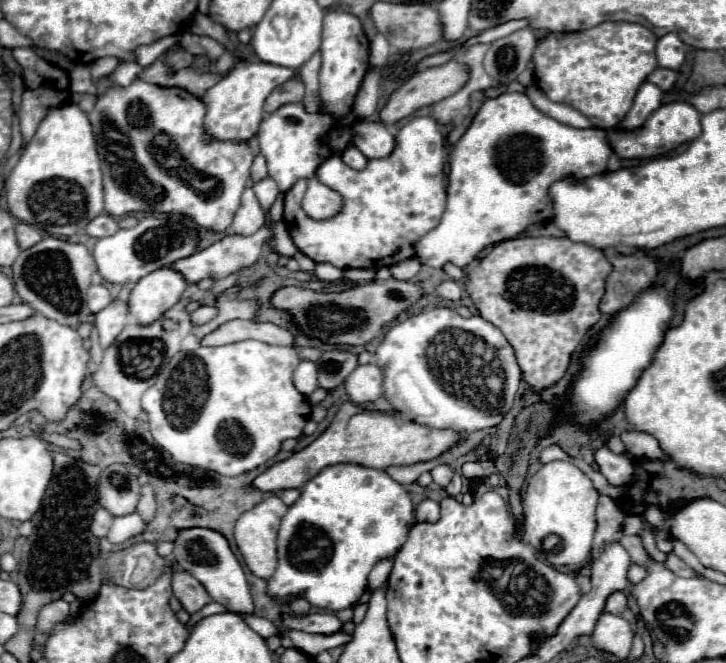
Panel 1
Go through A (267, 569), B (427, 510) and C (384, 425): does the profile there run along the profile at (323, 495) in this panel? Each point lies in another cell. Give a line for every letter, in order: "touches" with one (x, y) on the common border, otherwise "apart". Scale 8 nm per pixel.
A: touches (276, 544)
B: touches (414, 511)
C: touches (342, 463)

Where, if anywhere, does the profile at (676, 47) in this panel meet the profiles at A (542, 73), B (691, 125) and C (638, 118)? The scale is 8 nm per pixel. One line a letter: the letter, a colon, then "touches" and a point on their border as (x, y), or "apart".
A: touches (655, 52)
B: apart
C: apart

